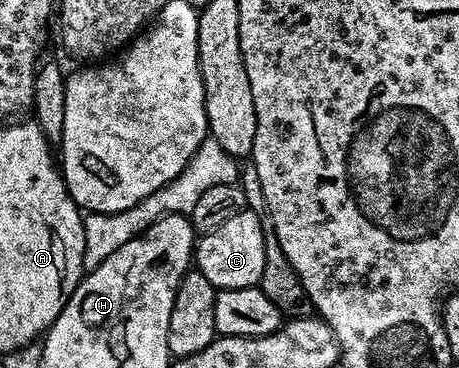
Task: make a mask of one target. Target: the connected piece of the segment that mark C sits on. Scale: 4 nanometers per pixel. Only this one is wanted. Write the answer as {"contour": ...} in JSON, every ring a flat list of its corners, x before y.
{"contour":[[242,211,237,213,237,217,229,217,221,229,213,229,213,233,202,236,196,242,193,263,209,285,220,291,259,285,265,269,265,223,259,219,262,218,258,211]]}

